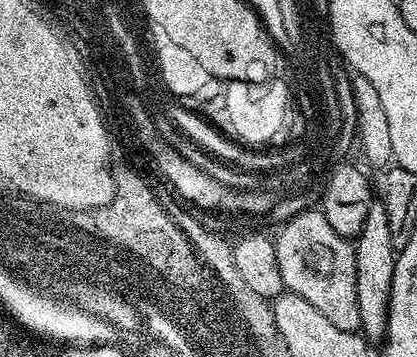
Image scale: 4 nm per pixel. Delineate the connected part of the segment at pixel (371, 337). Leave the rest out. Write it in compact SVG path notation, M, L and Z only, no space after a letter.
M382 202L372 203L369 218L365 218L365 226L359 231L354 241L355 269L357 270L357 306L361 309L361 332L368 341L382 341L387 334L387 319L391 306L391 283L395 269L397 250L393 246L393 234L389 234L389 214L385 212Z

